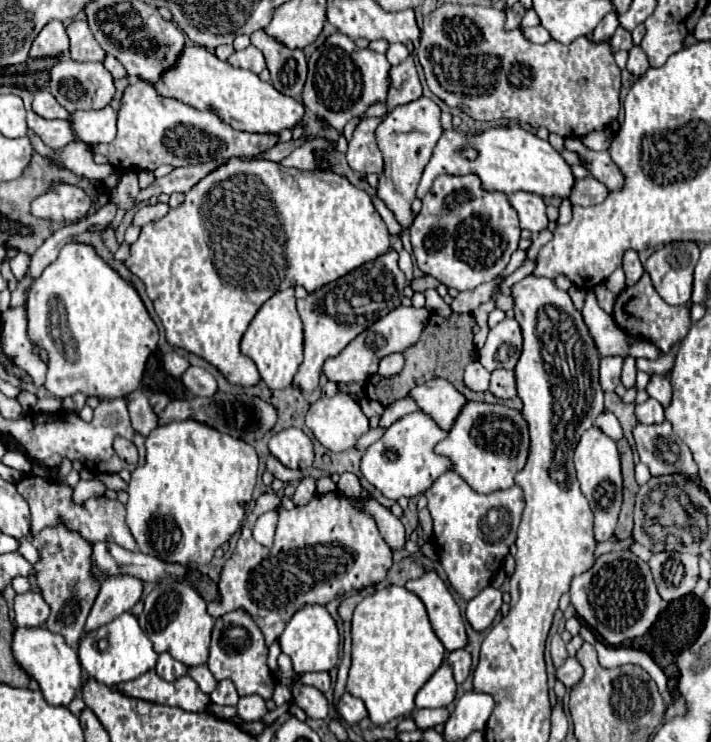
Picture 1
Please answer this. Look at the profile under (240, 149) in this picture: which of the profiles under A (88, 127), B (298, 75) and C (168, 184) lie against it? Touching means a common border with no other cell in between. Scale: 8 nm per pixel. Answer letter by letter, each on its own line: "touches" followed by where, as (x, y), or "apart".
A: touches (115, 133)
B: apart
C: touches (200, 162)

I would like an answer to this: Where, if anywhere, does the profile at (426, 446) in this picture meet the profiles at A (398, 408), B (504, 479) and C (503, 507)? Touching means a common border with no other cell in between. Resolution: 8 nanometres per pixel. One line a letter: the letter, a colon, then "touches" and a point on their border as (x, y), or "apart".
A: touches (400, 418)
B: touches (443, 455)
C: touches (436, 478)

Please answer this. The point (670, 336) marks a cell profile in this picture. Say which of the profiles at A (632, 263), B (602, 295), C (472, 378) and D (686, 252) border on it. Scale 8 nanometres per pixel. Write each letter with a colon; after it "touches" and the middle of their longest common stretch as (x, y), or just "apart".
A: touches (637, 281)
B: touches (613, 304)
C: apart
D: touches (660, 295)

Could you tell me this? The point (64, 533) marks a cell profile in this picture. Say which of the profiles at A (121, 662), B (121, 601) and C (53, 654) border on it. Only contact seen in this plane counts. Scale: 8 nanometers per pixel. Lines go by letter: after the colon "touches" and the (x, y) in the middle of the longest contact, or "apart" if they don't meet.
A: touches (79, 641)
B: touches (91, 607)
C: touches (62, 637)

